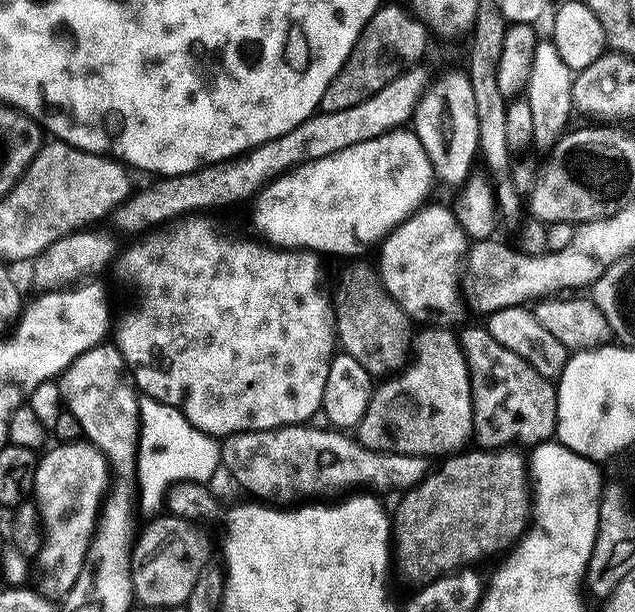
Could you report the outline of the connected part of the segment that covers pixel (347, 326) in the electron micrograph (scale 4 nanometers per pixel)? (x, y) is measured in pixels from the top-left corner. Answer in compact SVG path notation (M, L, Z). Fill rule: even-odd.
M361 258L354 259L350 263L353 265L341 272L341 281L337 284L337 300L335 296L335 340L340 351L346 356L355 358L355 362L359 362L369 371L370 377L385 378L406 363L411 342L411 331L409 332L411 318L390 298L374 265L372 268L363 261Z

